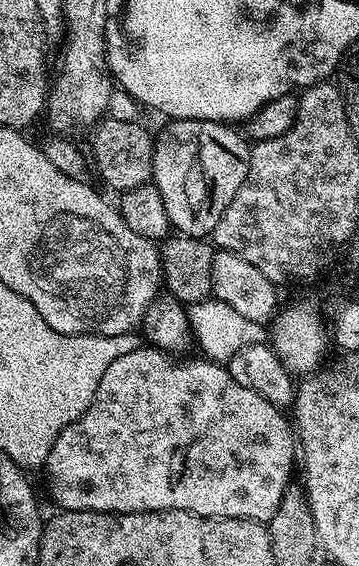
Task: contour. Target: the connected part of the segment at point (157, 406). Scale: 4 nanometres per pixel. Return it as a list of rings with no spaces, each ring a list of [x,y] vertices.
[[[141,345],[135,347],[130,353],[118,357],[118,361],[114,361],[110,365],[110,369],[106,369],[106,377],[102,377],[102,381],[98,385],[98,393],[94,397],[94,401],[86,409],[86,413],[82,413],[82,417],[78,417],[78,421],[74,421],[66,427],[58,435],[58,441],[54,441],[54,449],[50,449],[50,457],[46,464],[46,472],[48,471],[48,487],[52,490],[52,499],[57,503],[57,508],[66,511],[113,511],[114,513],[134,513],[135,511],[189,511],[195,515],[202,517],[210,517],[211,519],[252,519],[256,523],[267,524],[269,519],[274,517],[274,513],[278,513],[278,505],[282,501],[282,497],[286,493],[288,484],[293,482],[292,475],[292,458],[297,458],[298,443],[294,438],[294,427],[283,410],[274,405],[270,405],[270,401],[266,401],[266,397],[262,397],[258,393],[254,393],[254,389],[246,389],[246,385],[238,385],[238,381],[234,381],[234,377],[230,377],[227,366],[214,363],[210,359],[197,357],[197,359],[184,359],[173,357],[167,351],[161,351],[159,347],[151,345]]]

